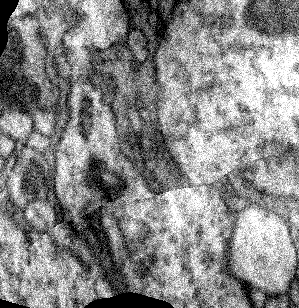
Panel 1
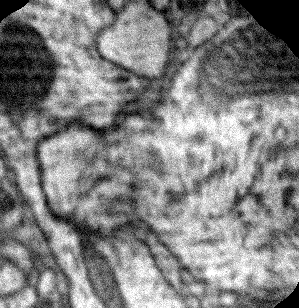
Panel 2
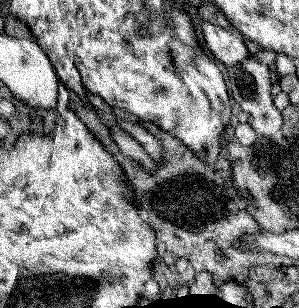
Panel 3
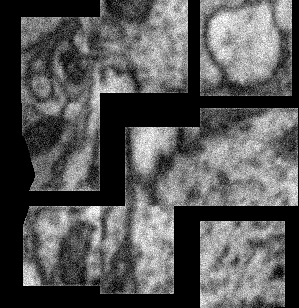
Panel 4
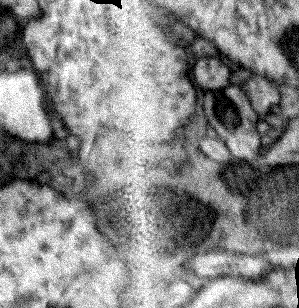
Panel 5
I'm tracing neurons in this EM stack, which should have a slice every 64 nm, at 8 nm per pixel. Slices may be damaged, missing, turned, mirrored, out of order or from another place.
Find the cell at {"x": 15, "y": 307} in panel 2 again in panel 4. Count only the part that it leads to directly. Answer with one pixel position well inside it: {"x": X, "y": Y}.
{"x": 51, "y": 105}

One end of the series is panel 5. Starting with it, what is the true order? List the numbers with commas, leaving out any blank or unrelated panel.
5, 3, 1, 4, 2

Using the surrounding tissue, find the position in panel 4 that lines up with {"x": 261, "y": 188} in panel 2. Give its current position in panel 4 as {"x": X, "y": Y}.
{"x": 251, "y": 259}

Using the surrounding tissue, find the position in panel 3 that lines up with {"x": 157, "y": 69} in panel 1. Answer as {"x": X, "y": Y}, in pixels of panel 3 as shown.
{"x": 152, "y": 221}

